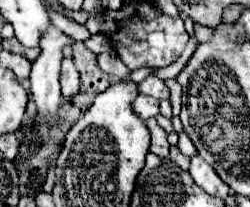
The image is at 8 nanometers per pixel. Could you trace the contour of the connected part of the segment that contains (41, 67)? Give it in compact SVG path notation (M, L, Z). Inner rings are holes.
M50 26L44 34L42 34L42 54L32 62L32 74L30 74L30 92L36 100L38 106L38 114L44 116L50 124L56 118L56 112L60 108L62 102L62 94L60 94L60 84L58 84L58 76L60 76L60 62L62 62L62 48L70 46L74 40L70 36L66 36L64 32L60 32L56 26Z

